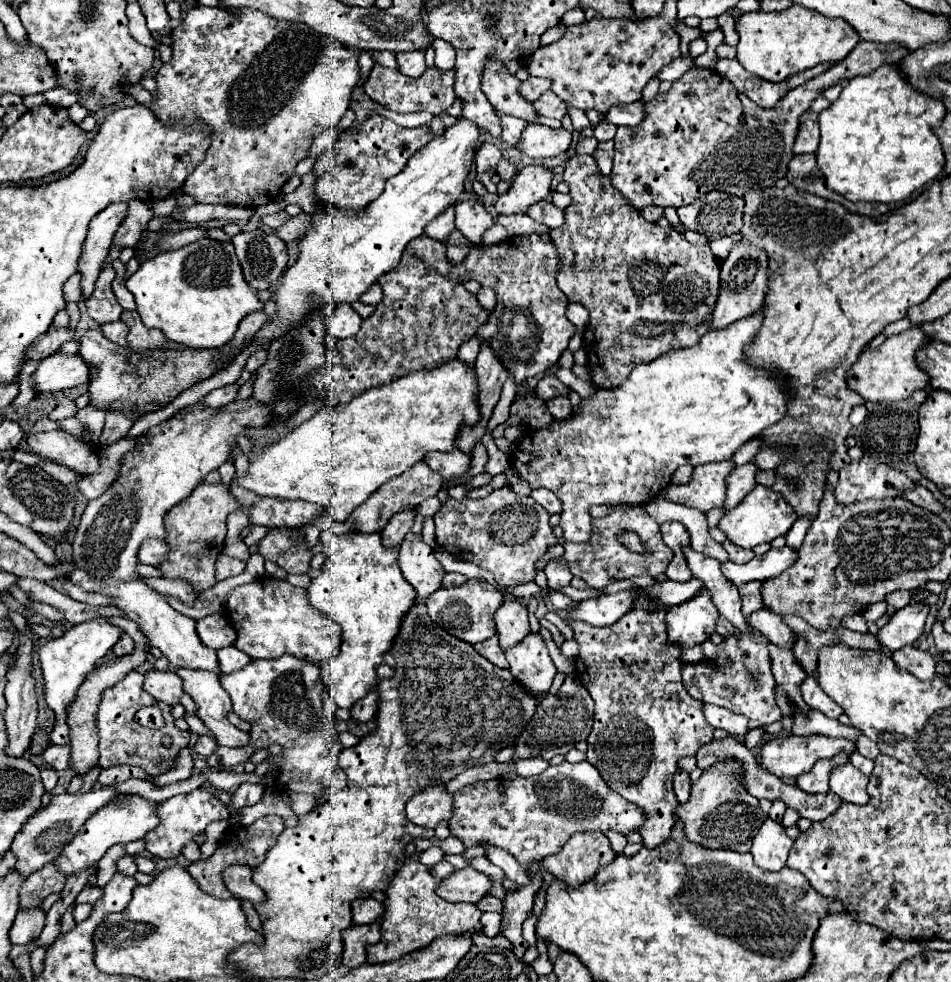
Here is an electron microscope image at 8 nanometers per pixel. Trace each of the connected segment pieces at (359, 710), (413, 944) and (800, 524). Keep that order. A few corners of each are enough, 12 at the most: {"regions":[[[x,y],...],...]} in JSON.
{"regions":[[[372,690],[352,706],[354,722],[370,722],[376,716],[378,696]],[[406,860],[386,888],[382,938],[392,962],[442,934],[480,932],[476,904],[436,896],[430,866]],[[796,520],[786,534],[788,548],[798,550],[810,520]]]}

